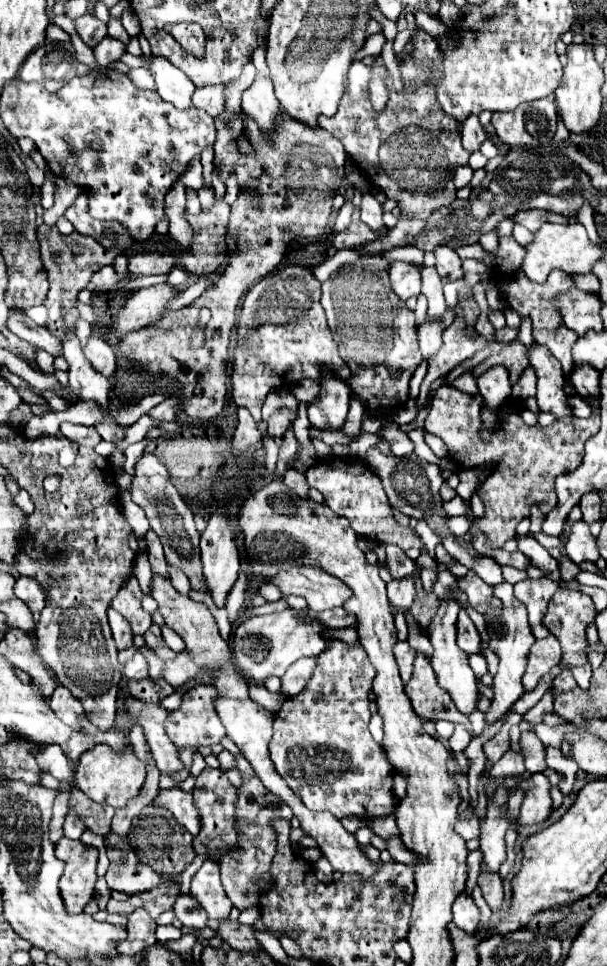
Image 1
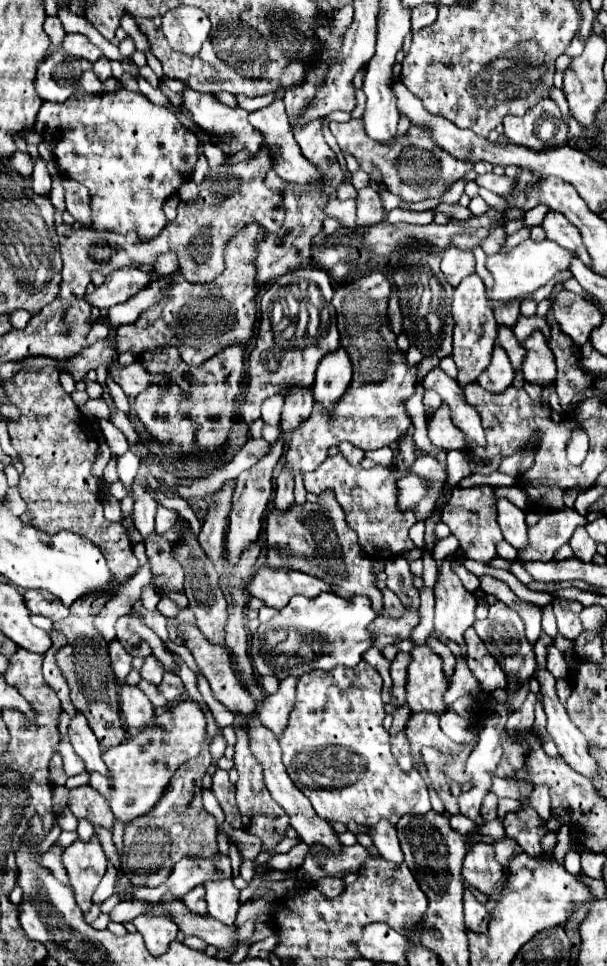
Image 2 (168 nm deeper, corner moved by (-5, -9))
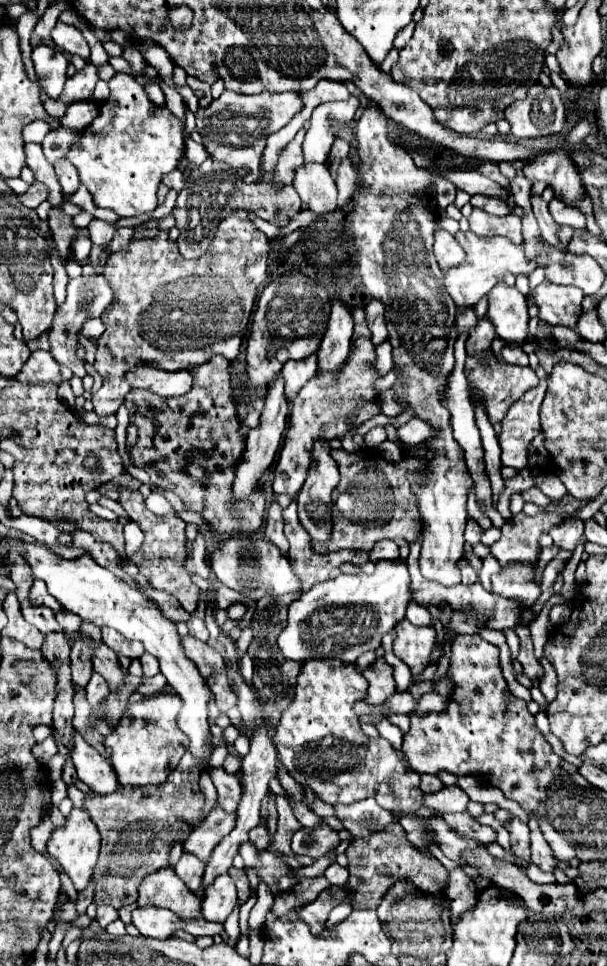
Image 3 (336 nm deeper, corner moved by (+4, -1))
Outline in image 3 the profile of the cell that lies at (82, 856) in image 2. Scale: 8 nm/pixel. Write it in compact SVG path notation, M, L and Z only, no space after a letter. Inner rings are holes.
M73 808L71 814L65 818L65 824L61 828L53 830L53 834L47 842L47 852L53 858L57 858L57 862L63 866L65 874L71 878L75 890L81 892L91 882L91 874L93 874L97 856L99 856L99 846L101 846L101 836L99 836L97 826L91 822L89 814L83 808Z

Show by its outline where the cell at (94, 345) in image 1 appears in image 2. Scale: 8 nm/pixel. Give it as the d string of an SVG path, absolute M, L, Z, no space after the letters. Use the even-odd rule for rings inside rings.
M114 360L108 366L108 374L110 378L126 392L126 396L136 396L138 392L146 390L152 382L158 386L166 386L168 376L166 374L158 374L152 376L150 372L146 372L138 362L132 364L120 364L118 360Z

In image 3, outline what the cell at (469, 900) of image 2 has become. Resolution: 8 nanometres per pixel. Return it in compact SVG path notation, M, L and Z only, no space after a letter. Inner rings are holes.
M461 868L451 870L449 884L445 888L445 896L449 900L449 908L451 908L453 916L473 910L473 906L477 902L477 894L479 894L477 884Z

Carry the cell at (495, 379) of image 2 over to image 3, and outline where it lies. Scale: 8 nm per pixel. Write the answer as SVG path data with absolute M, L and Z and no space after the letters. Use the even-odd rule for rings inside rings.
M481 318L475 326L475 330L467 338L467 354L469 356L483 356L485 350L491 348L493 338L495 338L495 326L491 326L489 318Z

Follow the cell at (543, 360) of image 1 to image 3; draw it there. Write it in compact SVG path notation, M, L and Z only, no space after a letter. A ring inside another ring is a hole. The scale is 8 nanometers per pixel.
M499 282L489 294L489 312L487 316L497 328L497 334L511 342L525 344L525 332L527 332L527 300L525 296L515 288Z

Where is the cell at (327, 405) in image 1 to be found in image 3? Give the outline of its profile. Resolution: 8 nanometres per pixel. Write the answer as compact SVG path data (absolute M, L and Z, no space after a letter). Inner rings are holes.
M333 300L327 332L319 348L319 370L337 370L351 348L353 316L343 300Z

